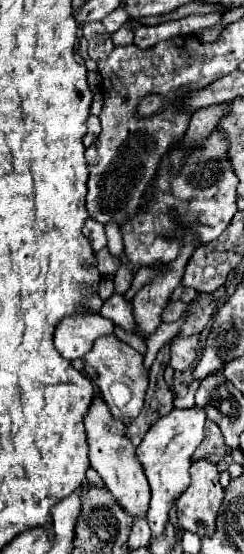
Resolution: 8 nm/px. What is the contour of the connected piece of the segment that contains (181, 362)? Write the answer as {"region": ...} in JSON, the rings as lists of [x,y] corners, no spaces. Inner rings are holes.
{"region":[[[175,335],[169,345],[171,345],[171,367],[175,371],[183,371],[197,359],[199,335],[189,335],[189,337]]]}

